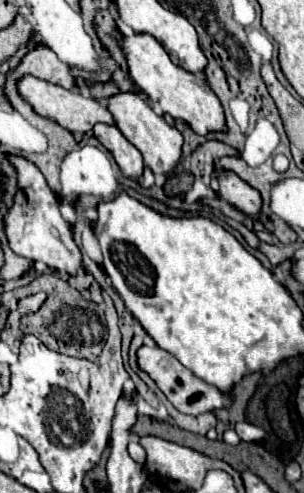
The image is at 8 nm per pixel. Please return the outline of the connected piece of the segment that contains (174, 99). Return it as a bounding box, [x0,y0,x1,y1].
[122,36,226,136]

